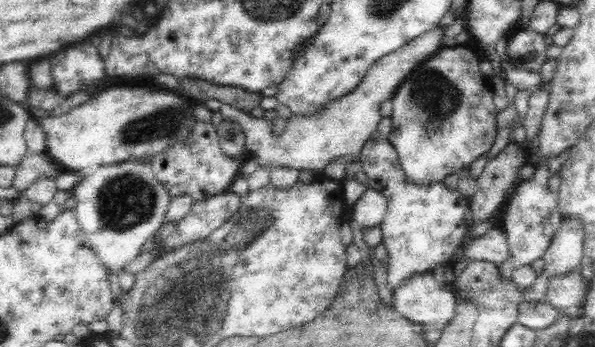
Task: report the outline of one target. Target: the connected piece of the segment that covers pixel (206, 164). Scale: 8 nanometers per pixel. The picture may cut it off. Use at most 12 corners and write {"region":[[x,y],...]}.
{"region":[[212,122],[156,153],[172,198],[230,190],[247,155],[228,157]]}

